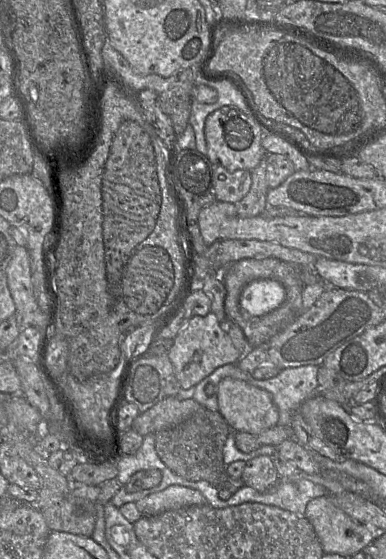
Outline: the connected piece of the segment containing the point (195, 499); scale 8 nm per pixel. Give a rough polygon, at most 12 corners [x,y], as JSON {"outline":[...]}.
{"outline":[[172,485],[136,502],[142,516],[205,505],[193,488]]}

